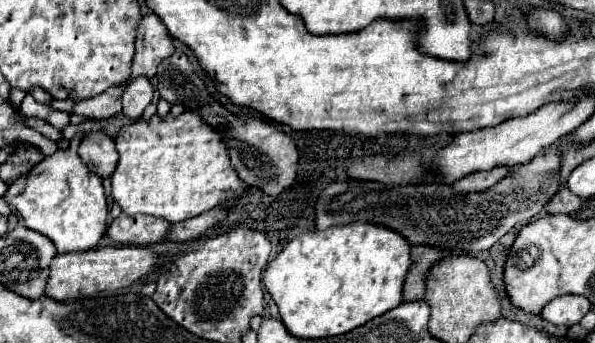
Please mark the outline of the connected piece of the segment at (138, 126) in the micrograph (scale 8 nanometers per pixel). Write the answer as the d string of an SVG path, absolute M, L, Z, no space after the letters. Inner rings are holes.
M185 112L177 118L171 114L165 118L155 114L151 120L141 118L131 122L119 130L115 144L119 152L119 164L111 176L111 194L121 210L129 216L151 214L169 224L175 224L219 206L231 192L239 190L239 194L243 194L247 190L247 184L239 180L229 164L229 154L221 142L221 134L207 128L207 124L193 112Z

